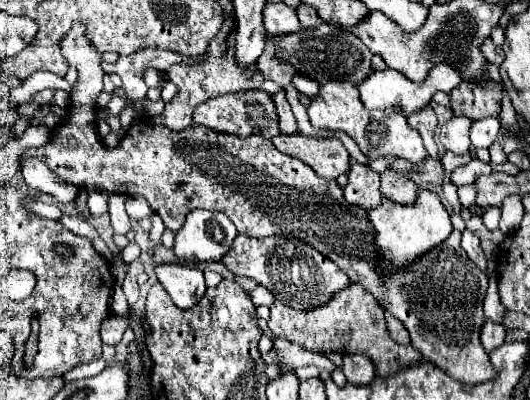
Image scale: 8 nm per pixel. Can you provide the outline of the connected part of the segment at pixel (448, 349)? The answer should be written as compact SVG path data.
M75 22L71 26L71 30L61 40L61 54L65 56L69 66L77 68L79 74L77 86L73 86L73 94L71 94L69 116L51 132L51 140L47 146L23 150L19 162L23 162L29 156L37 156L49 166L49 170L53 170L55 174L59 174L63 180L71 182L77 188L95 186L109 194L143 196L147 198L153 212L157 212L165 222L165 226L173 232L177 232L181 222L185 222L185 214L189 214L189 210L205 208L205 210L221 210L229 214L239 234L249 234L249 236L283 234L283 236L301 238L315 250L321 250L321 254L325 254L329 260L333 260L345 274L349 274L349 278L353 278L353 282L369 290L389 314L393 314L405 324L405 328L411 334L413 348L417 348L425 360L439 366L451 378L465 384L479 384L499 374L493 368L489 354L483 350L479 340L481 326L485 324L483 296L487 290L487 274L479 270L461 248L459 230L453 230L453 234L441 246L435 246L435 250L425 254L425 258L417 260L417 264L397 274L381 274L379 254L377 250L373 250L373 242L371 242L373 230L369 226L367 210L361 210L345 202L343 190L335 180L325 180L317 176L307 164L301 164L297 158L279 152L271 144L271 140L253 134L247 138L237 138L233 134L221 134L203 126L189 126L187 130L173 132L161 126L153 126L145 118L139 118L129 128L129 132L119 142L119 146L109 150L95 130L97 94L103 90L101 52L97 52L93 44L85 38L85 24Z

